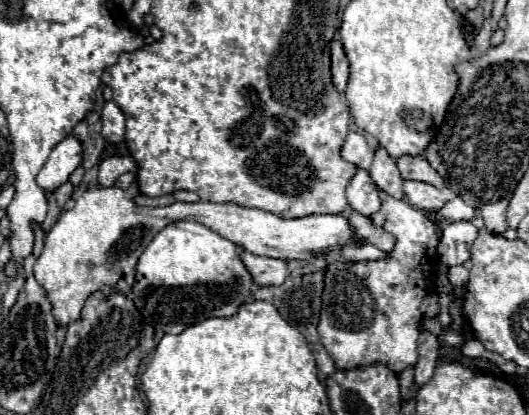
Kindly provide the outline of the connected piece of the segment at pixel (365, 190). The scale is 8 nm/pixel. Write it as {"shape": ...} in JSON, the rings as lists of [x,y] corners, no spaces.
{"shape":[[[358,170],[356,176],[350,180],[350,186],[346,188],[346,198],[350,208],[364,216],[372,216],[380,210],[378,186],[372,182],[366,170]]]}

